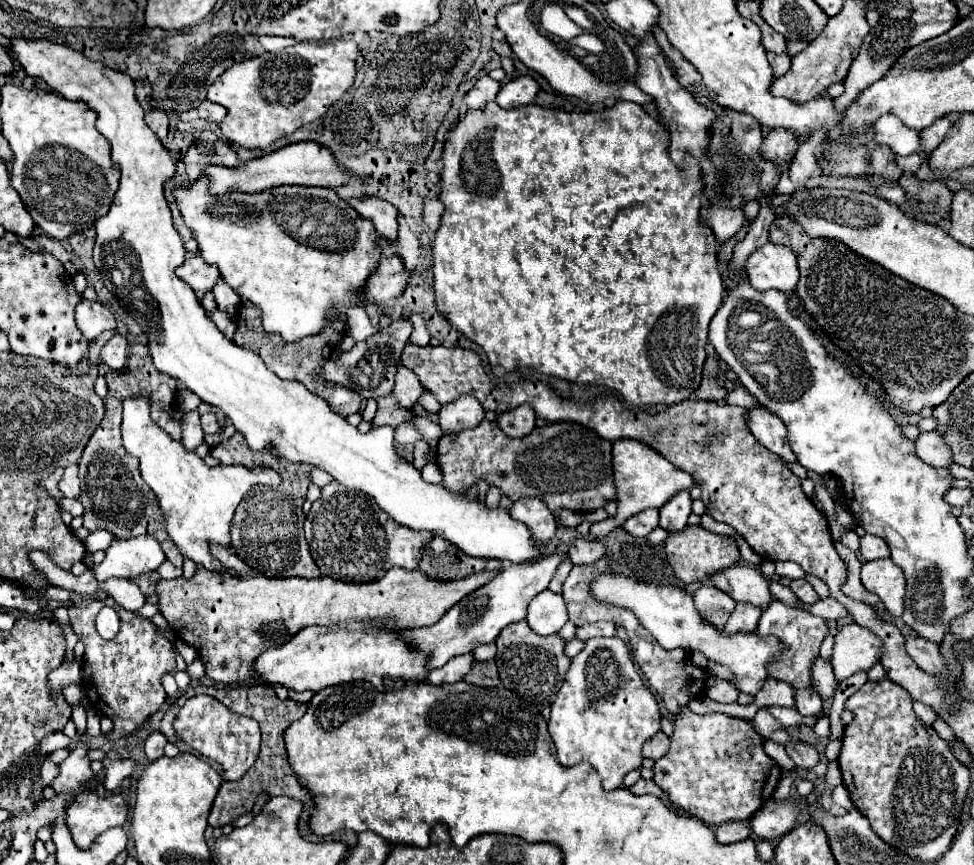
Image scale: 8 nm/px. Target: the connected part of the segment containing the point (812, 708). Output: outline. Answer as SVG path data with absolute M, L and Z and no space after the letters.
M773 600L763 610L763 614L759 618L757 634L759 636L775 636L783 644L783 650L779 652L779 656L773 662L767 664L769 678L783 680L783 682L793 686L793 690L795 690L795 706L805 716L821 716L821 710L823 710L823 700L819 698L817 690L811 684L811 664L819 656L819 646L825 640L827 630L829 630L827 620L817 618L807 610L789 608L785 604L777 602L777 600Z

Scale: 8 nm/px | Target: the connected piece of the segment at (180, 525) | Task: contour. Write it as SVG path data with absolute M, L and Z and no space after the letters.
M143 396L123 400L121 432L125 450L131 456L139 458L141 478L151 486L159 500L159 506L165 514L169 538L193 562L203 564L209 570L221 570L223 566L209 554L209 544L221 544L229 548L229 528L241 496L253 484L279 486L279 474L271 468L247 470L245 466L207 466L197 454L185 452L185 446L181 442L173 440L151 420L149 400Z

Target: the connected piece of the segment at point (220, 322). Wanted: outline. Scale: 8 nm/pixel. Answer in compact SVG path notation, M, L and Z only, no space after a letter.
M213 310L209 314L209 318L215 322L215 326L225 334L225 338L233 340L235 338L235 330L237 330L237 324L233 318L229 318L225 312L219 312L219 310Z

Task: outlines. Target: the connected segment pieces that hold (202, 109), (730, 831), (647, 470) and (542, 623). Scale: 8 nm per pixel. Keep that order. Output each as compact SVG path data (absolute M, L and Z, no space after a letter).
M205 100L205 102L201 102L197 108L193 108L193 110L189 110L189 112L183 112L183 114L181 114L181 120L189 122L189 120L205 118L205 120L221 122L221 120L225 118L225 114L227 114L227 110L225 110L223 106L213 104L213 102L209 102L209 100Z
M727 822L715 828L715 836L721 844L733 844L733 842L749 838L749 826L743 822Z
M629 438L613 442L613 474L615 474L615 486L617 486L617 498L619 498L617 516L591 524L589 532L597 540L605 538L613 528L621 526L623 520L627 520L635 512L641 512L647 508L661 508L677 492L691 490L693 486L693 478L687 472L681 472L679 468L675 468L669 460L665 460L659 452L655 452L647 444L641 444L639 440L629 440Z
M551 590L539 592L527 606L527 624L533 632L545 636L551 632L559 632L567 618L567 608L561 594Z

